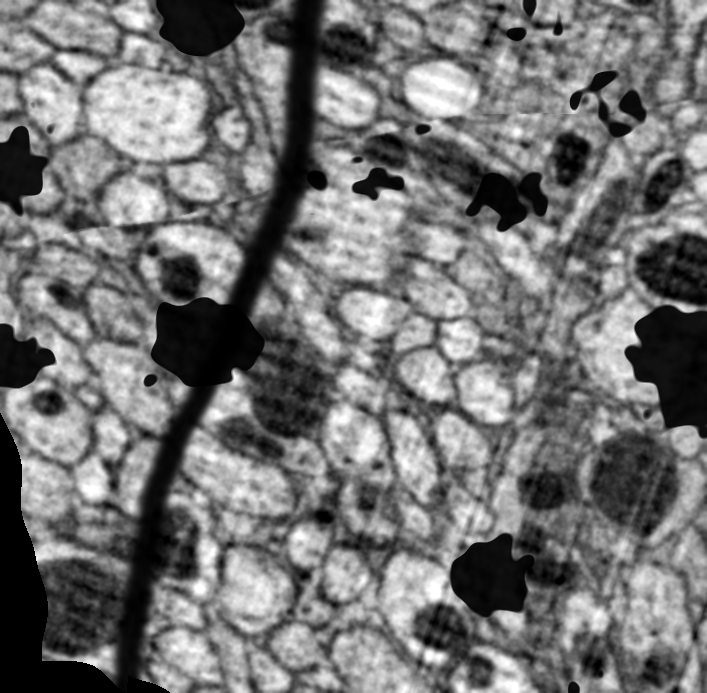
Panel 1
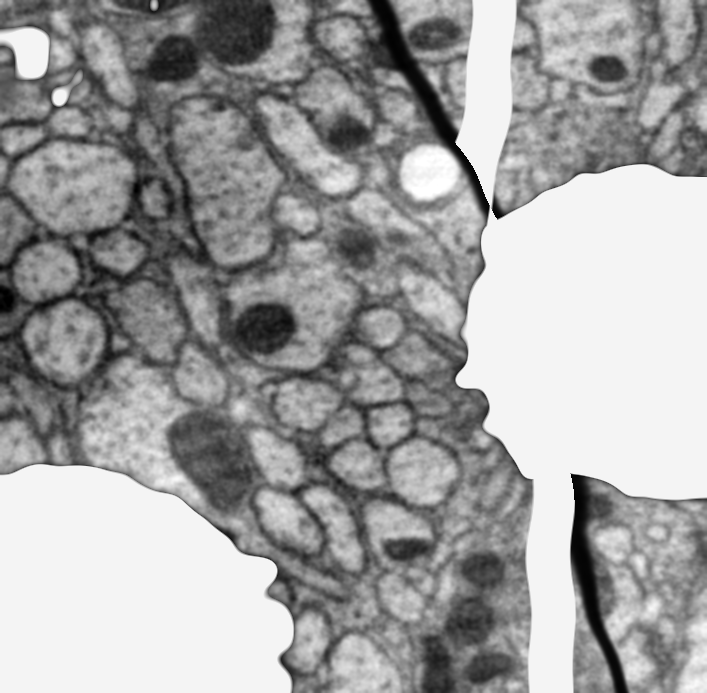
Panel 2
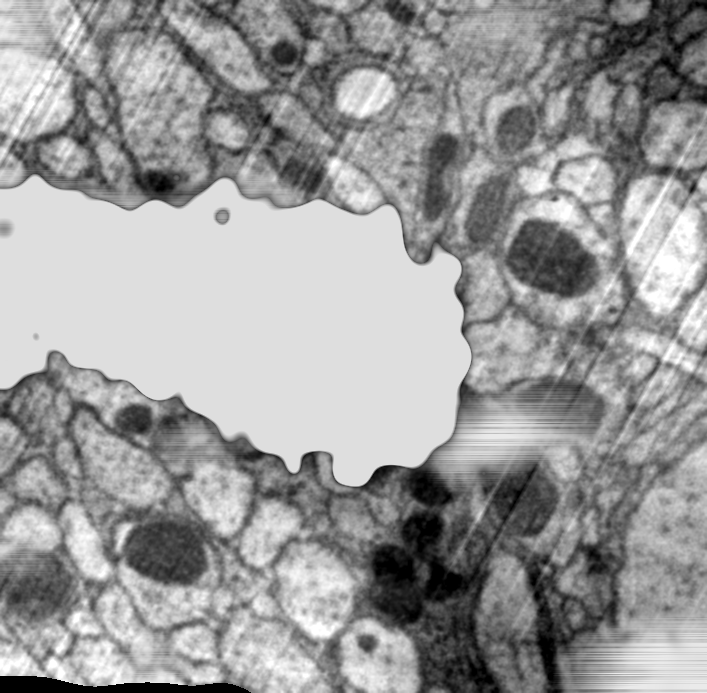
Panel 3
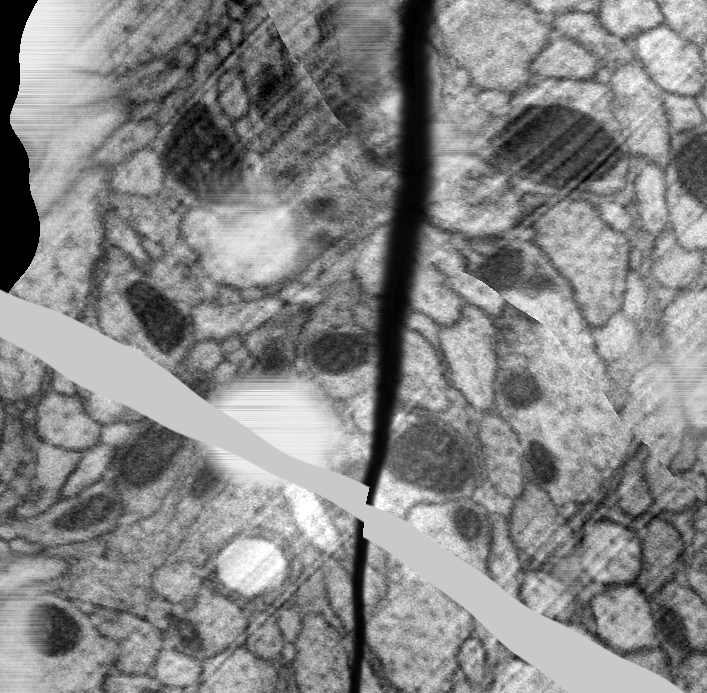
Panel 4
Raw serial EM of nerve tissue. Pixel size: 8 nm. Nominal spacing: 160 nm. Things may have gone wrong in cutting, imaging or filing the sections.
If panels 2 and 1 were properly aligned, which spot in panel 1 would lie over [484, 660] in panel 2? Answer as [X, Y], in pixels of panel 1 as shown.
[544, 577]

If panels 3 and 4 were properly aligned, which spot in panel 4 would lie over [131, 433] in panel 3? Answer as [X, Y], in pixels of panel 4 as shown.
[553, 263]

